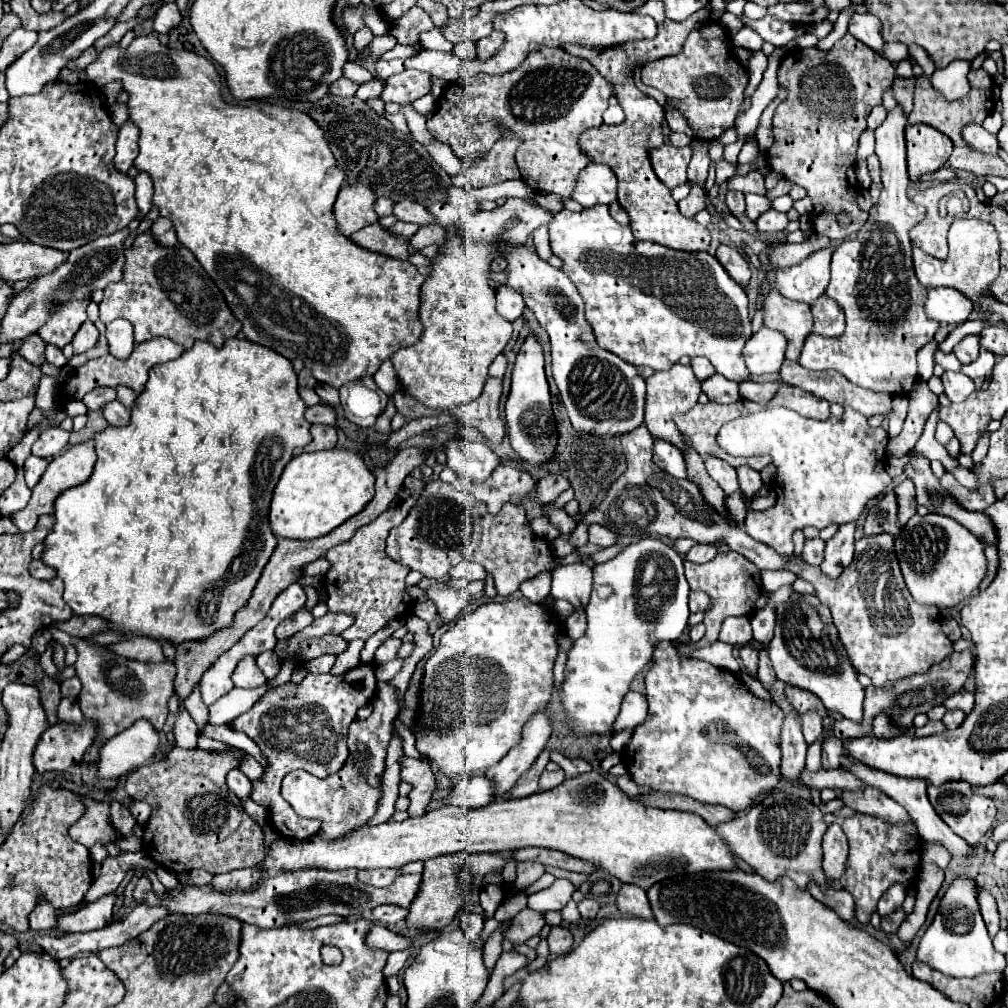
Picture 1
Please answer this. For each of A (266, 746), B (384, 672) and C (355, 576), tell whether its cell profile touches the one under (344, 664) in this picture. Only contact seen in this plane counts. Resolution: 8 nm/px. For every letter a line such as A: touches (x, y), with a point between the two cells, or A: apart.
A: touches (345, 672)
B: apart
C: touches (357, 639)

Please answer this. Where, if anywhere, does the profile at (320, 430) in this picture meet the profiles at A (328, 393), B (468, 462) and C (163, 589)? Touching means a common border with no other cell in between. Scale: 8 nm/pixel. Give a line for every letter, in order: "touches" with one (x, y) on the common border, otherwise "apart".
A: apart
B: apart
C: touches (304, 445)

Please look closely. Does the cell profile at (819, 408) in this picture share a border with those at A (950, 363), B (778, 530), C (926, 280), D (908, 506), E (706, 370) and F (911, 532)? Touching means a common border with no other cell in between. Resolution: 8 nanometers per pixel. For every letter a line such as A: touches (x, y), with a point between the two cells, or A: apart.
A: apart
B: touches (799, 413)
C: apart
D: apart
E: apart
F: apart

